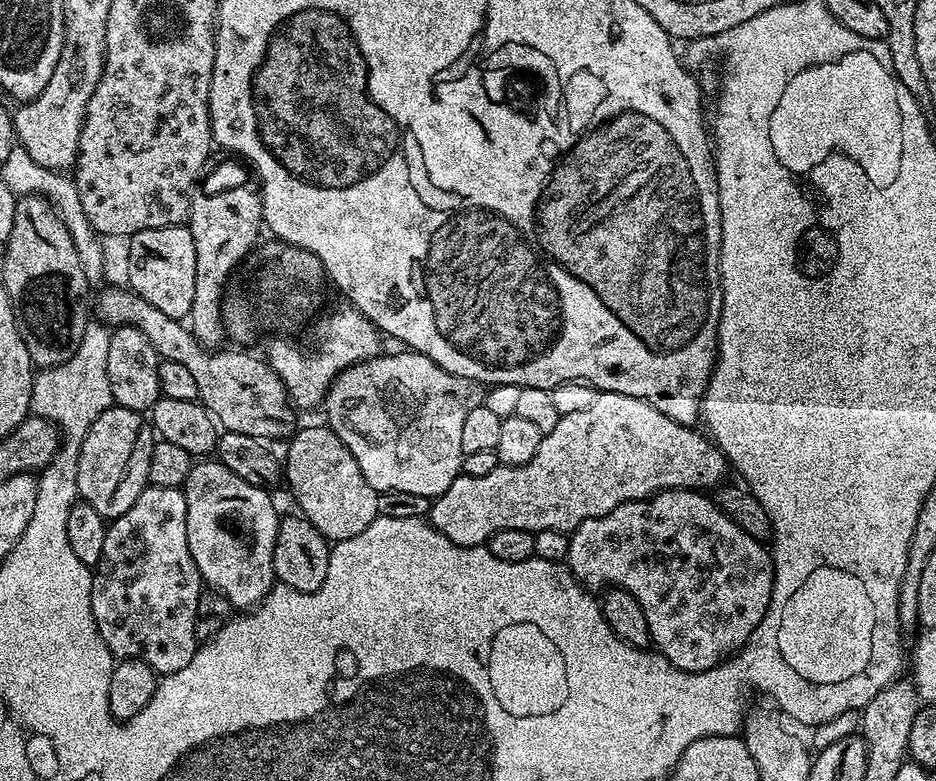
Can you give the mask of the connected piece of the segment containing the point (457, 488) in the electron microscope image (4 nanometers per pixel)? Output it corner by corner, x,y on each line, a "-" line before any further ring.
600,392
587,410
561,416
554,430
544,434
542,446
538,446
538,454
534,454
530,462
522,466
506,464
490,470
490,474
481,474
479,478
463,474
456,476
447,490
431,501
430,522
439,532
446,534
450,542
475,548
487,545
488,539
498,530
526,530
533,534
558,530
571,534
582,522
610,514
610,510
631,500
647,500
657,492
673,488
715,489
721,483
719,480
730,472
728,457
703,431
696,430
666,418
662,410
642,398

